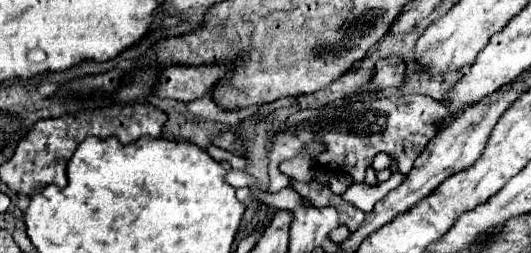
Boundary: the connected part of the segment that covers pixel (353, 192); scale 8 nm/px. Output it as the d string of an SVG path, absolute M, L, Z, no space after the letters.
M393 173L389 181L385 181L385 183L381 183L381 185L375 185L375 187L371 187L371 185L367 185L367 183L359 183L359 185L353 183L353 185L343 193L343 199L349 201L349 203L353 203L357 209L369 213L369 211L375 207L375 203L381 201L391 189L399 187L403 179L405 179L405 175Z

